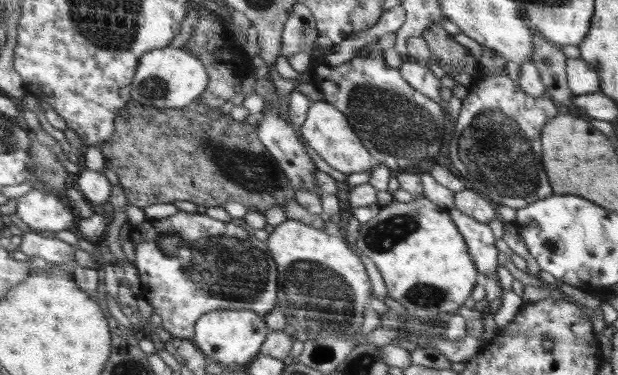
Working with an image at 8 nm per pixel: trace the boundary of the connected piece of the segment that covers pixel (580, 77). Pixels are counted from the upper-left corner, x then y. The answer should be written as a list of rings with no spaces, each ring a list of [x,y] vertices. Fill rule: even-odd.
[[[579,58],[566,60],[567,84],[575,95],[590,94],[601,91],[602,77],[587,61]]]

